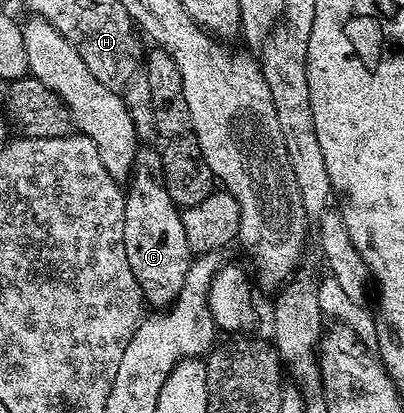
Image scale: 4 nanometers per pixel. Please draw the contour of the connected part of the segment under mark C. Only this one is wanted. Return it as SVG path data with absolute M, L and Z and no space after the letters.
M141 146L136 152L136 160L132 166L130 182L127 184L124 196L124 248L126 261L130 265L130 276L136 279L139 294L144 296L145 304L152 309L165 309L172 306L179 297L187 270L194 260L194 253L186 241L186 229L182 229L181 208L176 206L170 193L164 188L162 178L162 161L160 151Z

